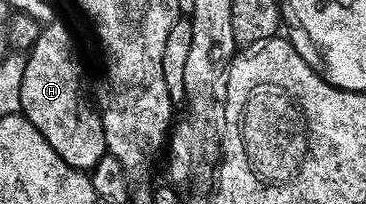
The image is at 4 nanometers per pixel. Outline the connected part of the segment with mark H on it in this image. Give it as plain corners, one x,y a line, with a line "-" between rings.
53,19
43,26
38,35
38,43
34,43
32,49
26,53
26,69
22,80
21,89
21,110
38,131
42,131
42,139
50,143
50,147
74,169
91,171
108,153
106,147
106,135
102,131
99,112
88,97
84,94
84,81
80,78
80,57
76,54
76,41
72,33
60,22
60,19

